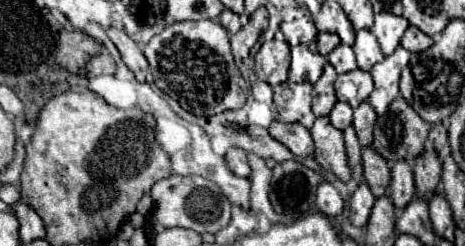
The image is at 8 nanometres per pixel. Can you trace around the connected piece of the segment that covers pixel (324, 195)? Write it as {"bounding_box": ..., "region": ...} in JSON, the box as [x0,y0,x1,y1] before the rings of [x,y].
{"bounding_box":[316,182,344,216],"region":[[[322,182],[318,186],[318,192],[316,192],[316,206],[322,214],[326,216],[338,216],[342,214],[342,208],[344,208],[344,202],[338,194],[338,190],[330,184],[330,182]]]}

